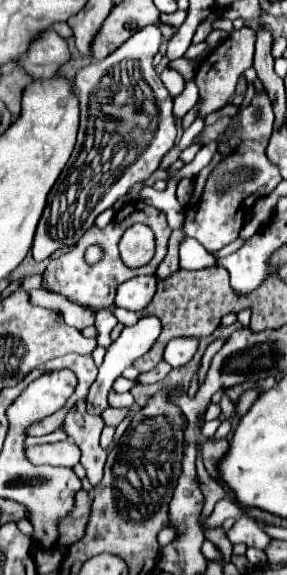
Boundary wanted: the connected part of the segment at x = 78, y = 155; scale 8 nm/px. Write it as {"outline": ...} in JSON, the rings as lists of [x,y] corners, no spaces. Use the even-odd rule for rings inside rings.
{"outline":[[[147,26],[137,34],[133,34],[131,40],[127,40],[123,46],[111,52],[105,60],[91,62],[77,72],[75,96],[79,98],[79,112],[81,112],[77,144],[65,170],[61,172],[59,180],[51,188],[45,212],[39,220],[31,248],[31,254],[37,262],[49,258],[55,250],[63,246],[69,248],[75,246],[79,238],[93,226],[95,218],[103,210],[111,208],[135,184],[143,184],[159,168],[161,158],[173,148],[177,136],[175,118],[171,112],[173,98],[169,96],[167,88],[163,86],[159,74],[153,68],[153,56],[157,54],[159,44],[161,44],[161,30],[157,26]],[[125,60],[135,62],[135,66],[139,66],[141,78],[131,84],[121,84],[123,88],[121,92],[125,94],[119,98],[103,96],[103,92],[99,90],[103,88],[103,84],[99,84],[101,76],[105,76],[113,66]],[[143,80],[149,84],[149,88],[155,94],[149,106],[141,102],[137,94],[133,94],[133,88],[147,88],[143,86]]]}

